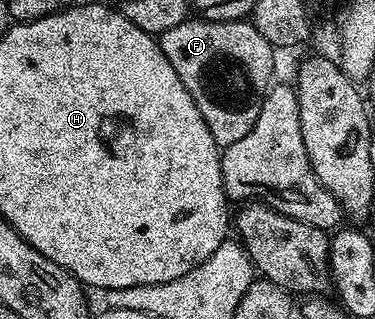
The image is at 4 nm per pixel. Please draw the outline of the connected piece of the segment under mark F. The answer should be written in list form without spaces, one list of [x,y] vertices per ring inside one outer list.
[[[189,20],[178,24],[178,28],[170,28],[170,32],[158,35],[158,41],[166,60],[174,64],[174,72],[178,72],[178,80],[186,84],[194,104],[198,104],[198,112],[202,112],[202,120],[206,120],[206,128],[210,128],[210,136],[214,136],[216,145],[223,148],[230,144],[238,144],[250,128],[254,128],[254,120],[258,120],[262,100],[273,85],[272,54],[274,48],[254,28],[251,21],[242,22],[206,22]]]

